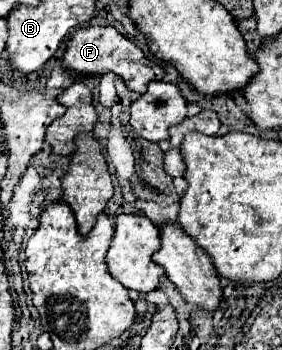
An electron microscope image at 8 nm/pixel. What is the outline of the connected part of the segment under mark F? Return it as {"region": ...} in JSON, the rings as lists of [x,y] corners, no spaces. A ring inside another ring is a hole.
{"region":[[[87,26],[87,28],[79,28],[69,44],[67,44],[67,52],[63,56],[63,66],[69,70],[75,70],[79,74],[107,74],[113,72],[117,76],[121,76],[127,84],[129,90],[135,90],[139,94],[143,94],[147,90],[147,82],[151,80],[161,80],[163,78],[163,68],[149,60],[141,48],[137,48],[129,38],[125,38],[123,34],[119,34],[113,26]]]}

